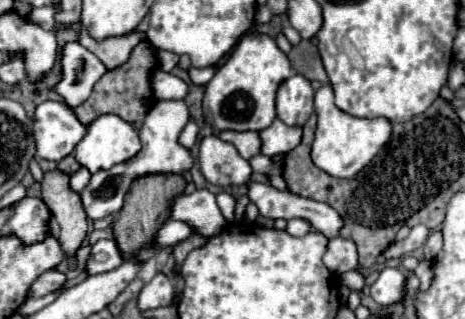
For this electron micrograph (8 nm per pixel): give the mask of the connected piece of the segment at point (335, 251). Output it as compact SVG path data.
M337 236L337 240L329 240L327 252L323 256L323 264L337 276L343 272L359 268L357 248L355 248L353 240L347 240L341 236Z

